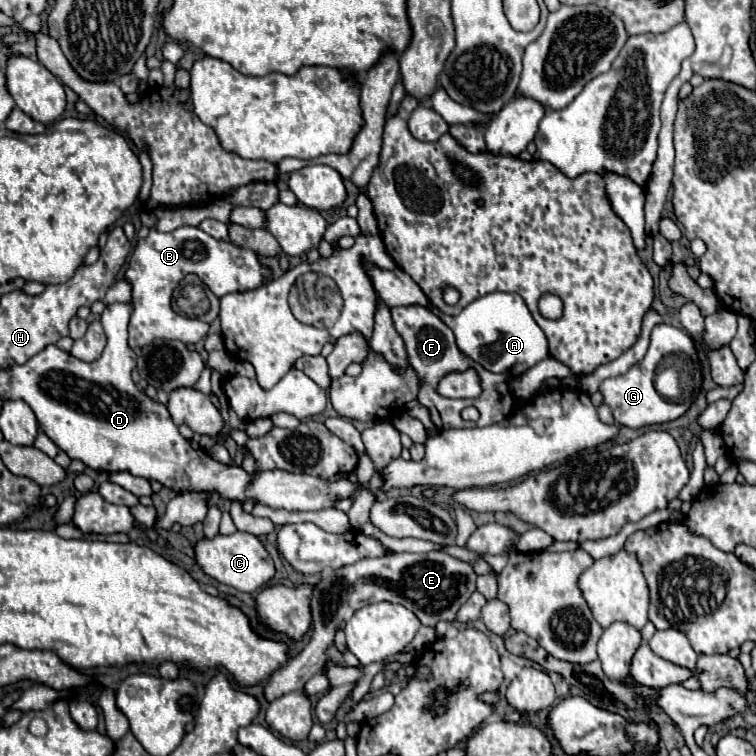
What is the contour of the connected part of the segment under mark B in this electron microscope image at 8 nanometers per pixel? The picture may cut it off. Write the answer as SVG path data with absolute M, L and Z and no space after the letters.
M180 226L170 234L150 230L144 240L138 240L132 258L128 262L128 270L124 280L132 284L132 302L134 312L130 318L130 348L142 348L154 338L174 338L186 344L198 342L208 334L208 324L190 318L178 318L174 322L172 310L173 292L186 274L196 274L218 298L230 292L246 292L254 290L268 278L268 270L258 262L258 256L248 250L234 246L230 242L218 242L208 236L204 230L194 226Z

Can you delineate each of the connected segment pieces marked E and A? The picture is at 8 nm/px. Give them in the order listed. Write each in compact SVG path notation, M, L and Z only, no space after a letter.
M388 552L382 558L364 558L350 566L342 566L338 570L324 570L322 578L314 584L314 592L310 596L312 610L312 640L310 644L284 668L276 670L264 688L264 698L268 702L290 694L294 690L302 690L306 680L318 674L328 660L326 648L334 642L334 632L344 628L346 620L352 618L360 606L372 602L396 602L412 610L422 624L436 626L438 622L452 622L456 610L470 598L476 590L476 574L468 562L456 560L444 552L428 552L428 554L394 554Z
M508 292L486 294L470 302L456 316L446 316L432 304L428 308L454 332L460 354L478 362L488 372L504 374L510 380L510 378L522 376L534 364L548 358L546 336L538 328L530 310L524 306L524 300L518 294L508 294Z

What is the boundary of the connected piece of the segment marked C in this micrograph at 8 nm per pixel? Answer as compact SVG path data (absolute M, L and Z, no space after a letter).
M234 532L230 536L216 536L212 540L202 540L196 546L196 562L202 570L222 584L228 584L240 592L258 592L274 578L274 562L262 542L248 532Z

